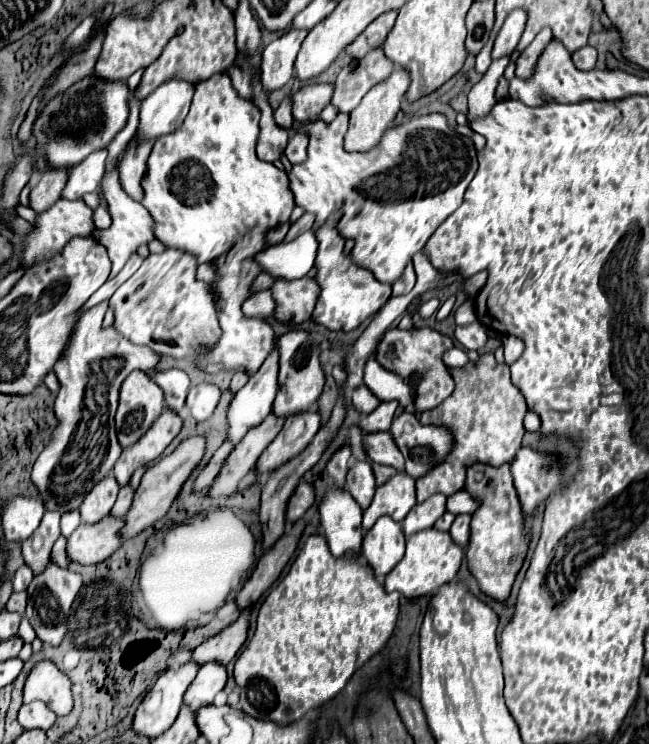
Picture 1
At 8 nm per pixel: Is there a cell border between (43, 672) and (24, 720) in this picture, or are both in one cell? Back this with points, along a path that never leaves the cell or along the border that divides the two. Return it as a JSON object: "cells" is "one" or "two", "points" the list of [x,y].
{"cells":"two","points":[[24,703],[31,703],[34,701],[44,702],[53,712],[55,712],[55,714],[58,717]]}

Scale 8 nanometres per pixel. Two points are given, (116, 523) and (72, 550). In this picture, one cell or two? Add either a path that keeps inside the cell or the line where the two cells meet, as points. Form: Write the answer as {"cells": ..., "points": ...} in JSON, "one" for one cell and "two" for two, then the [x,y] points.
{"cells":"one","points":[[94,544]]}

